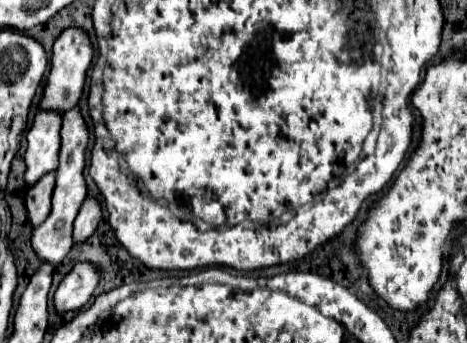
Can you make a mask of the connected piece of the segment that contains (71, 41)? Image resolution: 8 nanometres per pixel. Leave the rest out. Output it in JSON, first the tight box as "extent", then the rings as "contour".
{"extent":[41,27,93,113],"contour":[[[81,27],[65,29],[53,45],[51,71],[49,71],[45,93],[41,99],[41,109],[45,109],[45,107],[59,109],[61,113],[65,113],[67,109],[71,109],[71,105],[77,105],[77,101],[83,93],[83,85],[85,85],[85,77],[87,77],[87,69],[89,69],[91,61],[93,61],[93,45],[91,45],[89,35]]]}

